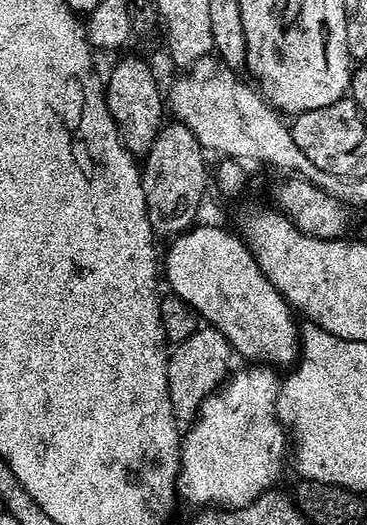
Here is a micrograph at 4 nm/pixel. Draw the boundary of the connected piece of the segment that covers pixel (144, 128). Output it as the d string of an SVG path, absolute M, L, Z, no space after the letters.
M127 55L111 71L111 76L106 76L105 90L107 93L107 108L113 117L113 121L119 130L119 136L123 138L123 144L128 151L136 157L143 157L154 143L159 133L159 128L164 125L163 109L165 113L165 95L159 92L159 83L155 80L155 71L143 59L135 55Z

